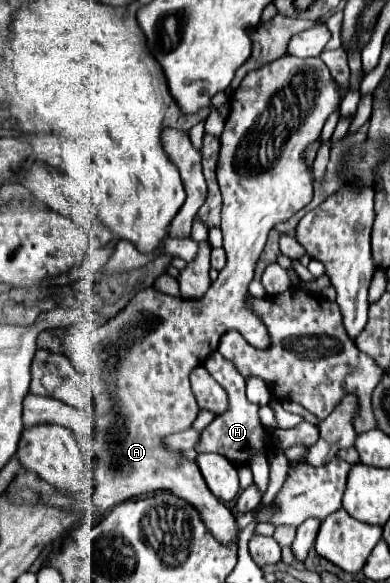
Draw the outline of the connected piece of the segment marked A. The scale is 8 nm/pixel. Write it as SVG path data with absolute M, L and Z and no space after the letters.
M284 55L274 63L266 63L266 67L250 71L242 79L236 93L232 93L230 115L220 135L220 159L216 169L218 185L224 197L222 235L228 263L220 271L218 279L210 285L208 293L202 299L180 299L164 295L156 289L144 289L126 305L126 309L122 309L114 319L106 321L90 335L90 349L94 351L92 393L96 393L96 437L90 439L90 447L82 453L84 457L88 451L94 453L94 459L88 465L94 469L96 489L90 497L80 493L72 495L74 499L90 501L102 511L110 511L130 497L168 491L190 503L198 515L202 515L202 523L206 523L208 531L214 535L214 539L218 539L218 543L228 545L238 541L236 519L232 517L230 509L206 487L198 465L174 457L174 453L164 449L160 443L166 435L188 429L196 419L200 409L188 385L188 375L196 365L202 365L204 359L218 349L220 337L230 329L242 333L246 339L254 337L254 311L248 305L248 285L254 279L256 261L265 247L268 231L276 223L290 219L296 211L312 201L312 175L302 161L302 153L306 145L320 135L328 115L340 107L338 89L326 65L320 65L316 77L322 79L312 79L312 59Z

